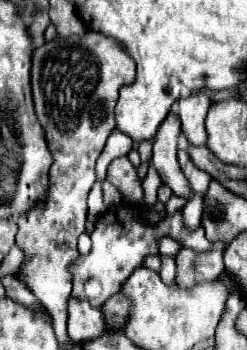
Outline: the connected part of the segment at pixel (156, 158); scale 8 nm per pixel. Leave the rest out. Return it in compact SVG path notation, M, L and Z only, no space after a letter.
M167 114L161 122L155 140L153 140L153 160L151 164L159 172L161 180L173 190L173 194L189 198L189 186L185 184L185 176L181 176L181 168L177 168L177 140L181 134L181 126L175 114Z

